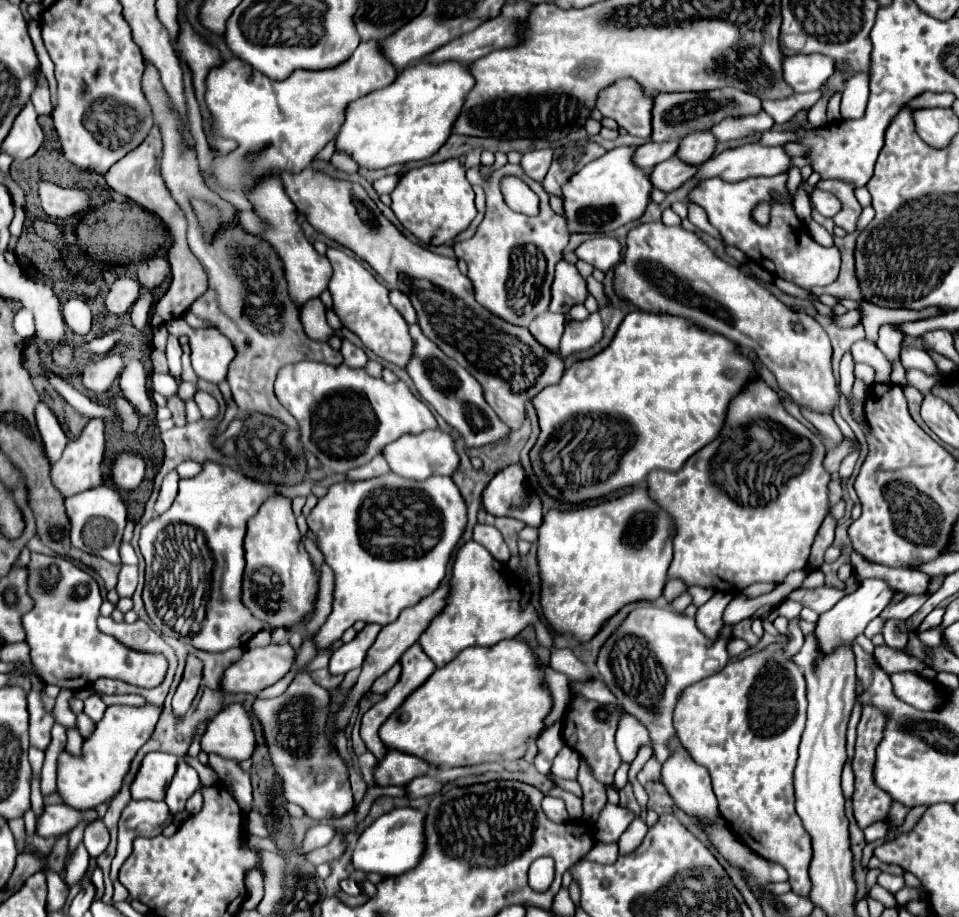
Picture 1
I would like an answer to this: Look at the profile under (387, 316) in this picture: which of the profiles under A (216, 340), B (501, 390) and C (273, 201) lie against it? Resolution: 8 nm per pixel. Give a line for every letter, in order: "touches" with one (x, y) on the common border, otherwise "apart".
A: apart
B: touches (383, 281)
C: touches (332, 269)

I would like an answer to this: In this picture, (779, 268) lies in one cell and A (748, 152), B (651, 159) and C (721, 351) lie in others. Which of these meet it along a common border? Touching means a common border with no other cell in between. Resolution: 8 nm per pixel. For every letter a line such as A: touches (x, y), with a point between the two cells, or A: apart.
A: touches (742, 179)
B: apart
C: apart

